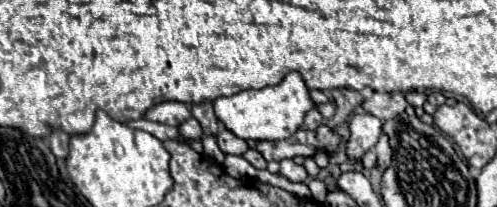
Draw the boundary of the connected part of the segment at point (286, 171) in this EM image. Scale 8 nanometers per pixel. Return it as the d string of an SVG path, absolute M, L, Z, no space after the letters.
M285 159L283 161L283 177L289 179L291 183L303 183L303 181L307 181L309 175L301 165L295 165L291 159Z

